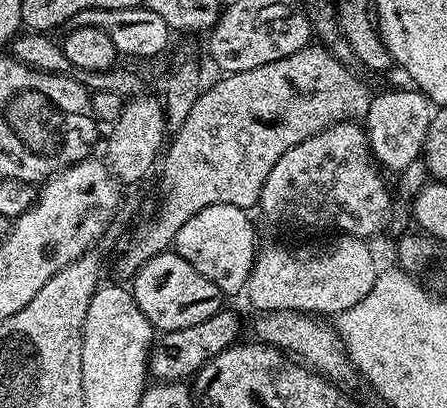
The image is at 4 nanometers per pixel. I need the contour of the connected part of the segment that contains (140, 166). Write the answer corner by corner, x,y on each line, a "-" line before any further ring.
137,95
131,99
125,100
122,115
118,115
118,119
107,130
108,146
102,152
103,160
108,166
108,170
112,172
112,176
116,178
121,186
127,187
135,181
140,181
152,169
152,164
157,164
158,158
161,156
162,150
166,145
166,118
164,115
163,104
159,100
156,101
149,95

